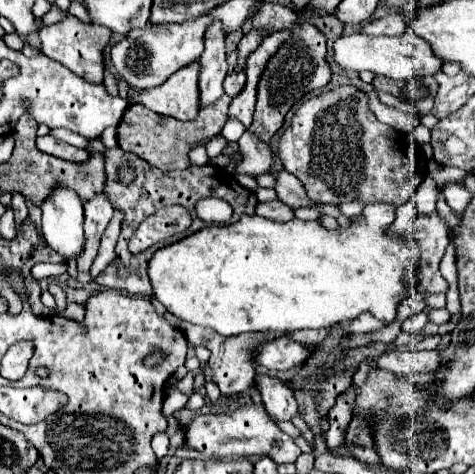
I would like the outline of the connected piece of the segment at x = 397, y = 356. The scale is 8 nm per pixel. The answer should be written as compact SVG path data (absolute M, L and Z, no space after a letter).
M388 348L382 356L376 358L376 366L382 370L390 370L394 374L430 372L440 366L440 358L438 358L436 350Z

